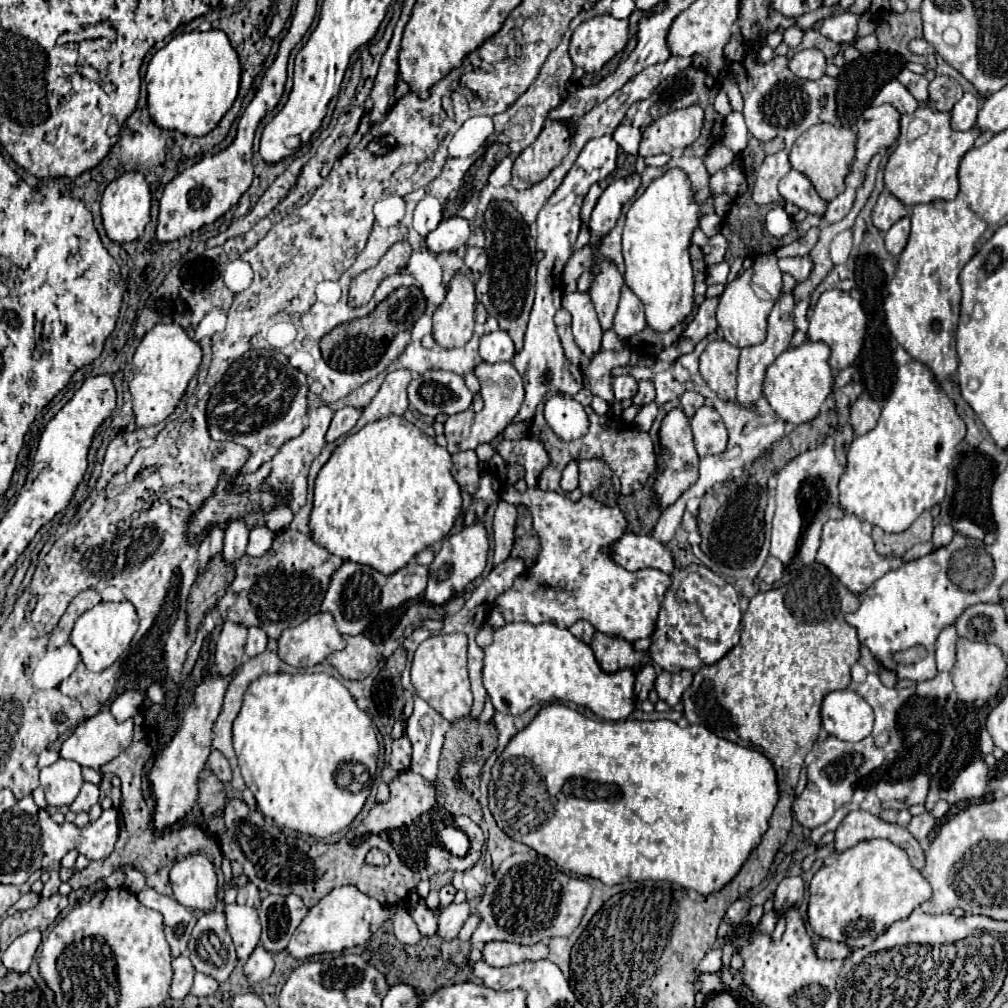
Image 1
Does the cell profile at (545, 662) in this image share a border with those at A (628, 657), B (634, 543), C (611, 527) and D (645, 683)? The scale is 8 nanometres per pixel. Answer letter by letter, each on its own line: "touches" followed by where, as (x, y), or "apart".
A: touches (605, 669)
B: apart
C: touches (538, 623)
D: touches (633, 688)

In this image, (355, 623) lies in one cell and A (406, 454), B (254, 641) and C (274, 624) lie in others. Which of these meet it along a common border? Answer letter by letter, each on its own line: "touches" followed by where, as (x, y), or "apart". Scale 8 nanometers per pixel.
A: touches (374, 567)
B: apart
C: touches (328, 584)

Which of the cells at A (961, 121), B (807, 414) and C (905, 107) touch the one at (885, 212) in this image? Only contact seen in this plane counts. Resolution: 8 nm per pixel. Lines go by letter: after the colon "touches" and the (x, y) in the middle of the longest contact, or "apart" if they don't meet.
A: apart
B: apart
C: apart

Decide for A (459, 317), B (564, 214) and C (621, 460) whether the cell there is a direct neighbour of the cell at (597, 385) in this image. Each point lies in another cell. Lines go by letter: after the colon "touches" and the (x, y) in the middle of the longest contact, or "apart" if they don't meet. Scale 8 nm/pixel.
A: apart
B: touches (583, 378)
C: touches (589, 389)

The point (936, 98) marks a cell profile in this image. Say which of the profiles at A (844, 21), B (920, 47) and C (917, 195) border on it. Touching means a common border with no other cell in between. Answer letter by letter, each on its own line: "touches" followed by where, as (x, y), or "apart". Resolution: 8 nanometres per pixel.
A: apart
B: apart
C: touches (936, 111)

